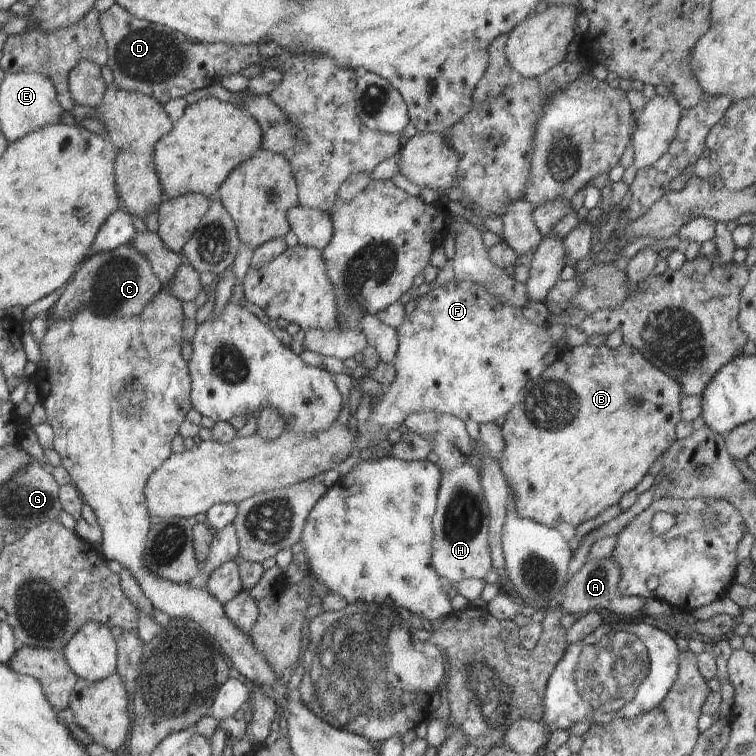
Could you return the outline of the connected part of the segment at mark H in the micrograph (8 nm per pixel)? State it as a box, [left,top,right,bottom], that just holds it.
[431,462,493,585]

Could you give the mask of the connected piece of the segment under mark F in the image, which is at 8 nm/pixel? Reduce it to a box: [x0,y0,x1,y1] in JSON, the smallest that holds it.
[351,278,555,455]

